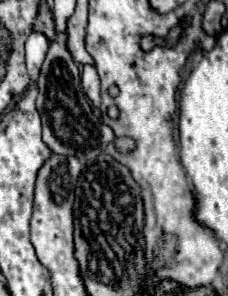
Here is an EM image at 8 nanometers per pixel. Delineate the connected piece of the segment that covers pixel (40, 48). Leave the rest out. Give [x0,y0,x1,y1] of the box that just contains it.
[26,33,48,81]

